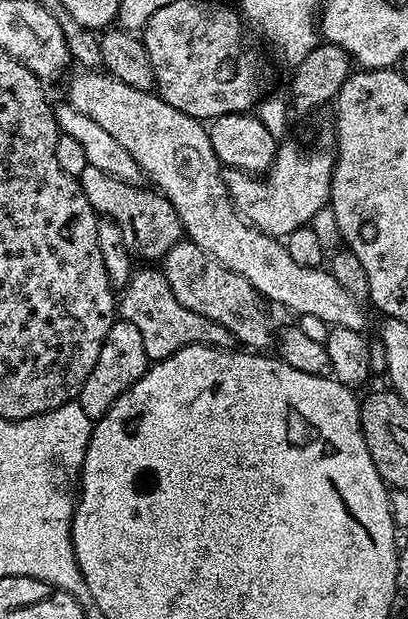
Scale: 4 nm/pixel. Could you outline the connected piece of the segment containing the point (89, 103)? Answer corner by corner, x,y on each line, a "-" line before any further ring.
84,69
79,73
81,75
74,76
68,83
66,102
78,109
78,113
84,113
91,120
98,121
98,125
102,125
102,129
106,129
106,133
110,133
110,137
114,137
114,141
118,141
118,145
122,145
122,149
126,149
126,153
134,157
141,172
156,182
155,190
168,198
170,205
174,205
174,213
178,213
183,234
194,245
198,245
198,249
202,249
211,259
217,259
238,277
246,277
246,281
250,281
252,288
265,300
273,299
274,302
281,303
286,310
293,311
293,316
318,317
326,321
329,328
349,327
358,332
365,330
361,300
350,297
350,293
346,293
346,289
342,289
342,285
334,281
331,271
323,266
298,265
298,261
290,257
287,246
279,238
259,231
237,211
232,204
232,198
228,196
228,187
224,184
220,158
214,153
208,128
201,120
174,109
174,105
170,105
152,91
134,89
118,81
113,75
101,73
96,69

